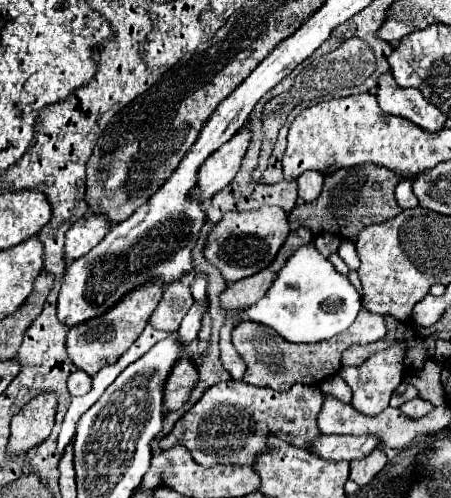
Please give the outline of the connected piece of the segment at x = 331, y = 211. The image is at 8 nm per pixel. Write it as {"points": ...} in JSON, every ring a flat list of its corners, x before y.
{"points":[[359,166,349,170,337,170,335,174,325,176,323,192,317,200,309,204,299,204,289,214,291,230,299,226,307,226,313,234,335,234,339,238,347,238,357,242,357,236,363,228,371,224,379,224,385,220,395,218,401,208,395,200,395,186,399,184,399,176,379,168,379,166]]}

